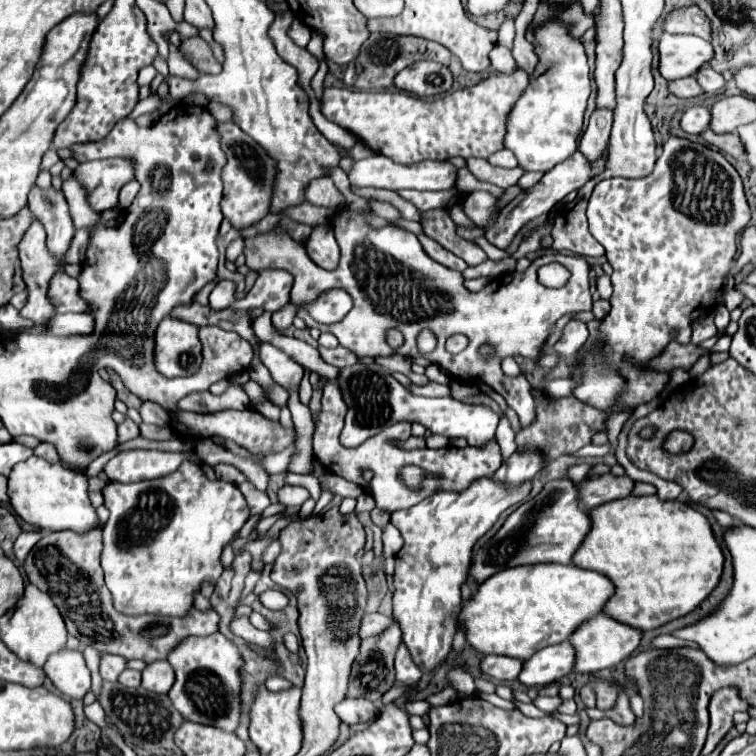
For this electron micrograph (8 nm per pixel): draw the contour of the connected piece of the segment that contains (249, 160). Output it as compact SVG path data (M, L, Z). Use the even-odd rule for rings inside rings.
M219 124L221 144L227 154L227 166L223 170L223 216L233 228L249 228L263 220L271 212L273 186L277 178L277 160L273 160L263 146L259 146L249 134L245 134L237 124Z

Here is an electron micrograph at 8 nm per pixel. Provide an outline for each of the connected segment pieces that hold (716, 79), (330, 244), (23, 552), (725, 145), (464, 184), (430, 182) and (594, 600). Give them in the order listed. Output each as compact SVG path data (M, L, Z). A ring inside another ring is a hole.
M703 66L703 68L699 68L699 72L695 74L695 78L697 78L699 86L703 88L703 92L705 92L705 94L709 94L709 96L717 94L717 92L725 86L723 76L721 76L721 74L717 74L711 66Z
M323 224L323 226L315 226L311 236L307 238L307 254L309 258L325 268L325 270L335 270L337 268L337 262L339 262L339 246L333 238L333 228L329 224Z
M21 532L19 538L15 540L15 546L13 546L15 558L19 562L23 562L27 558L27 554L31 552L31 548L37 544L39 538L41 538L41 534L37 534L37 532Z
M705 130L701 136L703 136L703 140L705 140L709 146L719 148L721 152L731 154L731 156L735 156L737 160L743 160L743 158L745 158L745 152L743 152L741 142L739 142L737 136L729 136L729 134L719 134L719 136L717 136L717 134L713 134L711 130Z
M459 168L459 170L457 170L457 190L459 190L461 194L469 194L469 192L475 192L475 190L487 190L487 192L491 192L493 196L501 196L501 194L503 194L501 188L497 188L497 186L493 186L493 184L489 184L489 182L477 180L477 178L469 172L469 168Z
M373 156L373 158L365 158L353 164L353 168L349 170L349 182L351 186L373 186L373 188L387 188L393 192L411 188L411 190L449 190L455 184L455 166L447 164L447 162L433 162L433 160L425 160L425 162L417 162L417 164L397 164L385 156Z
M573 564L517 566L487 578L479 590L461 604L457 630L463 630L467 644L481 654L529 660L537 650L565 642L581 622L601 612L603 602L611 594L613 584L607 576Z

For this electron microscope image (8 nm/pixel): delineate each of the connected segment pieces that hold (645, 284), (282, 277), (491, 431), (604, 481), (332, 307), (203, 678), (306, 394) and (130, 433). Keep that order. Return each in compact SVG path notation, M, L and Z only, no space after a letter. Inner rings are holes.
M669 138L663 144L663 154L657 158L653 174L647 178L601 180L589 198L587 218L593 238L605 248L605 256L613 266L611 312L599 322L597 346L601 348L597 348L597 354L605 368L619 372L623 378L623 392L611 406L611 412L619 414L661 396L671 374L647 364L663 354L673 328L679 330L677 342L689 344L693 320L715 308L723 278L735 262L737 232L743 232L749 224L751 208L737 170L719 152L683 138Z
M261 270L253 288L243 300L237 300L231 309L261 308L261 310L279 310L289 300L289 290L293 276L287 270Z
M375 362L343 368L337 382L349 406L345 426L341 430L341 444L347 448L363 444L367 438L375 434L377 426L387 426L401 420L421 422L433 434L441 434L447 438L465 438L469 446L483 446L485 442L495 438L499 416L491 408L465 404L453 398L417 398Z
M601 474L591 476L581 482L575 482L579 504L585 508L595 508L599 504L619 500L631 494L633 480L629 476L613 476L613 474Z
M333 288L333 290L325 290L309 306L311 306L311 316L315 316L317 322L333 324L333 322L339 322L351 310L353 300L345 290Z
M221 632L209 638L187 638L169 654L169 664L175 670L175 684L169 690L173 708L189 722L207 724L225 732L235 732L241 716L241 666L239 648Z
M305 369L303 378L299 386L299 397L304 405L309 404L313 392L312 386L309 381L310 373L311 371L309 369Z
M125 420L123 424L119 424L117 426L117 442L119 444L123 444L123 442L127 442L127 440L133 440L133 438L137 438L139 436L139 426L133 422L133 420Z

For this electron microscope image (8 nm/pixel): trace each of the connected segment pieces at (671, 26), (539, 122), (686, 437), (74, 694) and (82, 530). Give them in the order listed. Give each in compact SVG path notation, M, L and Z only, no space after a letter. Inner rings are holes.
M685 6L685 8L671 10L663 18L661 26L669 34L695 34L699 38L711 40L709 18L705 18L705 14L701 14L697 6Z
M551 18L533 30L533 50L539 62L529 86L507 114L503 144L515 154L524 171L547 172L577 150L583 110L591 94L589 66L583 42L573 36L569 26L559 18Z
M675 430L671 433L671 438L667 440L667 450L669 452L679 452L679 450L689 450L693 446L691 434L685 434L682 430Z
M61 650L53 654L43 666L53 686L67 698L81 700L91 688L91 674L85 658L77 650Z
M29 458L13 468L9 474L9 498L13 510L29 524L47 530L47 532L61 532L73 530L77 534L87 534L101 526L99 516L89 500L87 492L87 476L71 472L61 464L49 464L43 458Z

